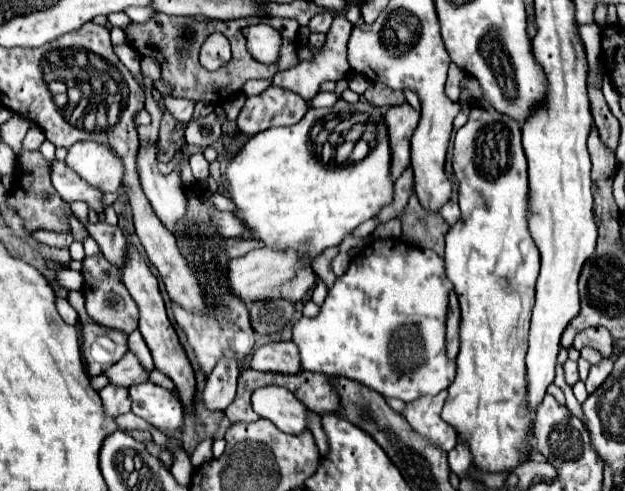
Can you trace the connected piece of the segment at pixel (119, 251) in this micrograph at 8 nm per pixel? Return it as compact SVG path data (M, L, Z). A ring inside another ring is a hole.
M82 222L82 226L88 230L88 234L98 242L100 252L110 260L112 264L124 262L124 248L126 248L126 238L118 226L110 226L106 222Z

